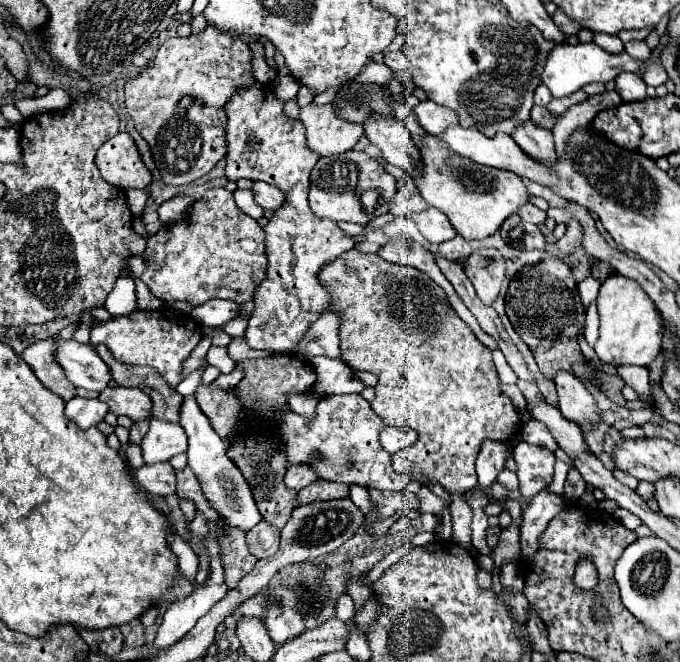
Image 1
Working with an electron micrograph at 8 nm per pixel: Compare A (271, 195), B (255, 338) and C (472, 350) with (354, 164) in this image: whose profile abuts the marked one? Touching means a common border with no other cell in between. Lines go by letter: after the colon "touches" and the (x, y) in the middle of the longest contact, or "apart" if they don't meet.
A: apart
B: touches (308, 195)
C: apart

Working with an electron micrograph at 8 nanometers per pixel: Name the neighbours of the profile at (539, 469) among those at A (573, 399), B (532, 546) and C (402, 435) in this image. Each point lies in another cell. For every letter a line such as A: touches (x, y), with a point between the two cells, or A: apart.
A: apart
B: touches (529, 503)
C: apart

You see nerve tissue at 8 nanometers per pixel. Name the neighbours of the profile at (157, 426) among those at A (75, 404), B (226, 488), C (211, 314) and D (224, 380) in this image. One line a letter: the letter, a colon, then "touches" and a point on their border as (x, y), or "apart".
A: apart
B: touches (186, 436)
C: apart
D: apart

